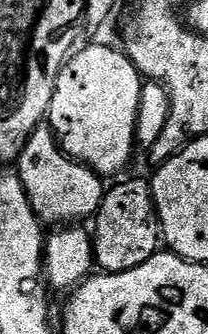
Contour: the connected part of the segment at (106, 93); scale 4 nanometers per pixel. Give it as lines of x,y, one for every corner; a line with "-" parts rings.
93,44
78,48
61,68
47,124
66,155
109,179
133,157
143,78
128,53

